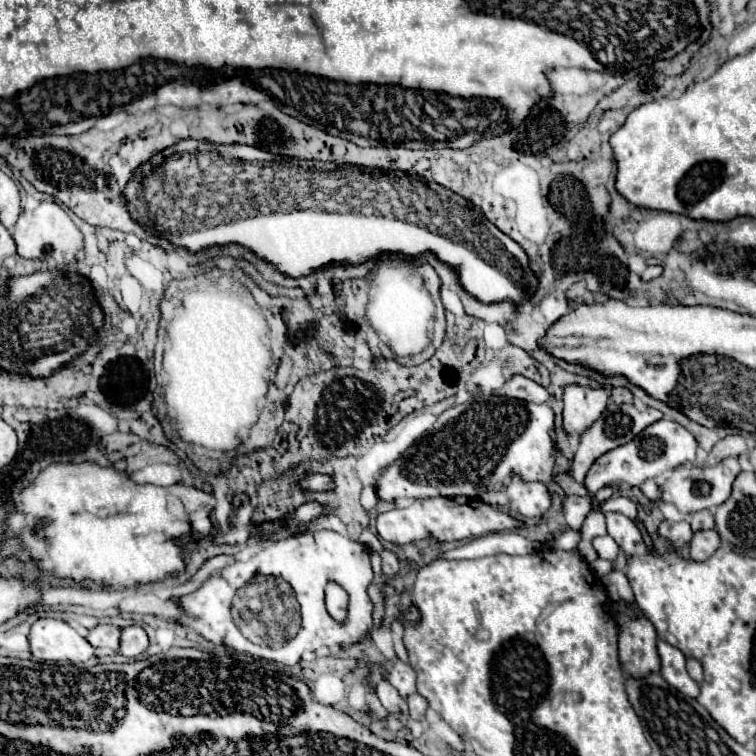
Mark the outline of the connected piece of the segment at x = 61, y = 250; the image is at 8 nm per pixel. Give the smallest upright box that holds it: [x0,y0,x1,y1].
[15,201,83,267]

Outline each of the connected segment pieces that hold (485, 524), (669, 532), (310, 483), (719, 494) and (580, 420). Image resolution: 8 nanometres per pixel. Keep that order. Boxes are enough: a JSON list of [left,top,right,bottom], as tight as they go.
[[377,497,521,545],[659,521,693,549],[297,473,335,491],[659,457,741,513],[563,385,611,433]]

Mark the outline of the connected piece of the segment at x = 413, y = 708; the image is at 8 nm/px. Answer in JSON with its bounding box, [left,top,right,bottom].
[407,693,427,721]

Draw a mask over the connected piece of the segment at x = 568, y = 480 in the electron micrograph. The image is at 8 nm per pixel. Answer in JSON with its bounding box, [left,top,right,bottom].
[553,473,587,497]

